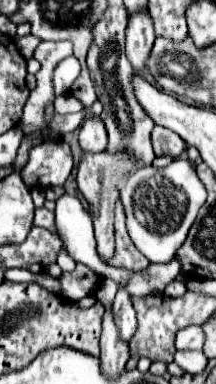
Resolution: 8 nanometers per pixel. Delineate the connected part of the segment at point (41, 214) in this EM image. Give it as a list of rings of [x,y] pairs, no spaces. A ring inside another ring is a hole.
[[[36,208],[36,216],[34,216],[34,226],[42,226],[42,228],[48,228],[52,232],[56,232],[54,228],[54,212],[46,208]]]

